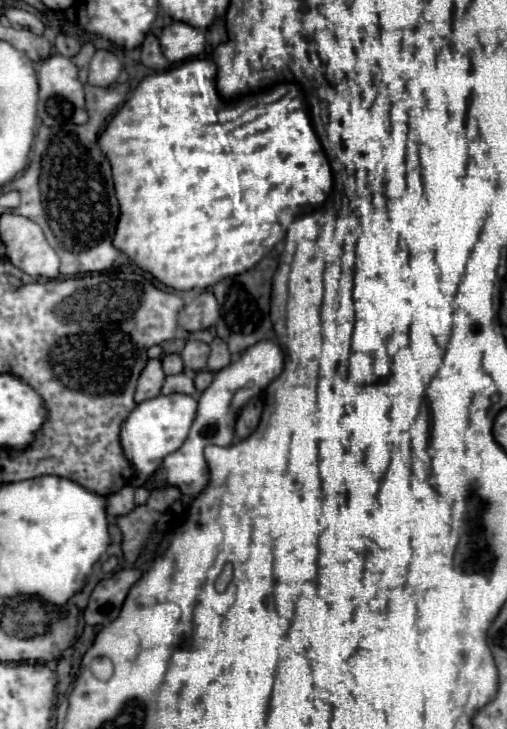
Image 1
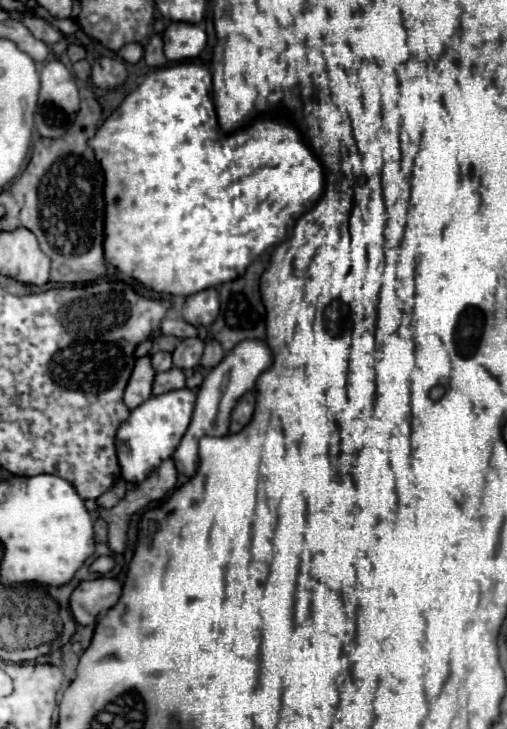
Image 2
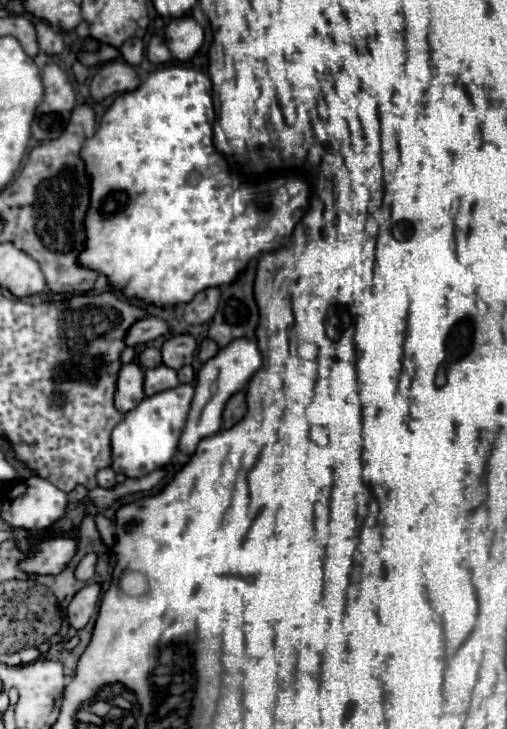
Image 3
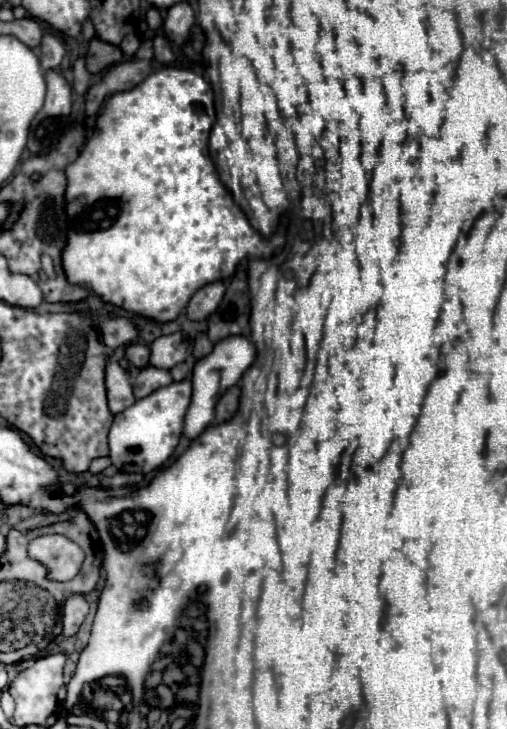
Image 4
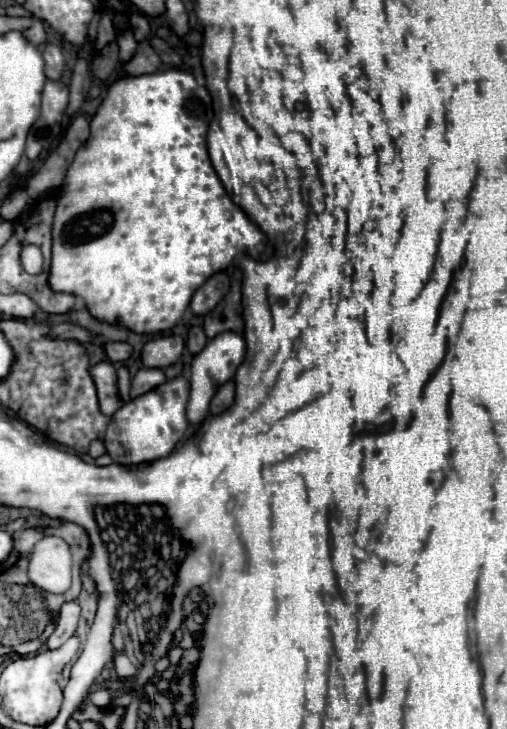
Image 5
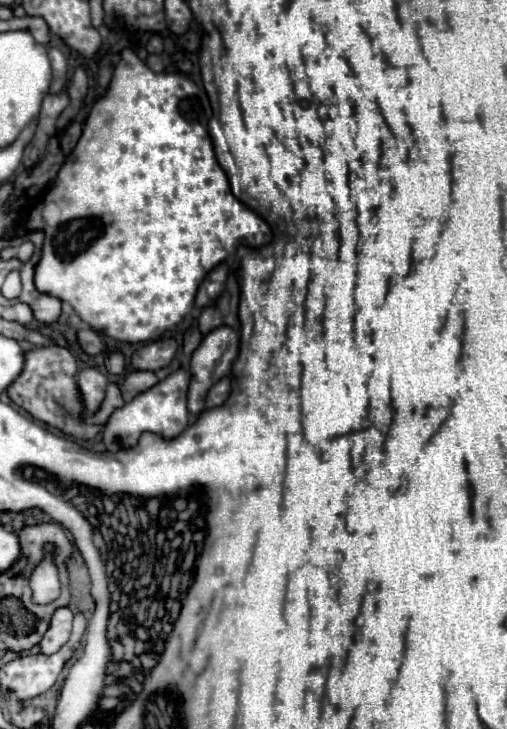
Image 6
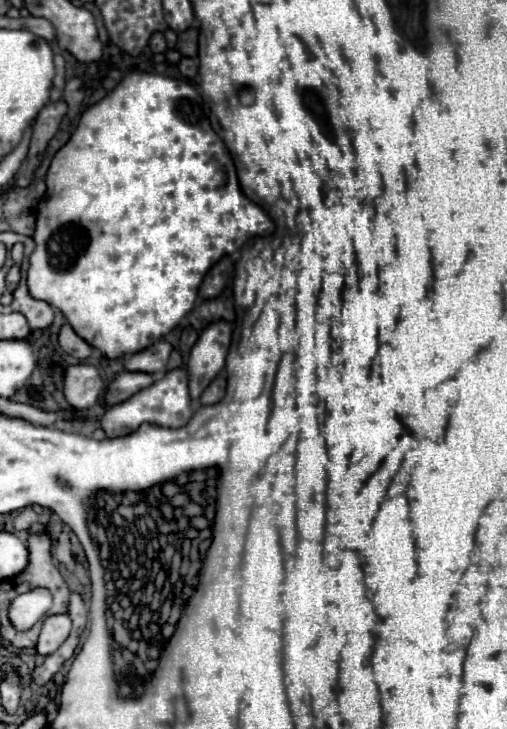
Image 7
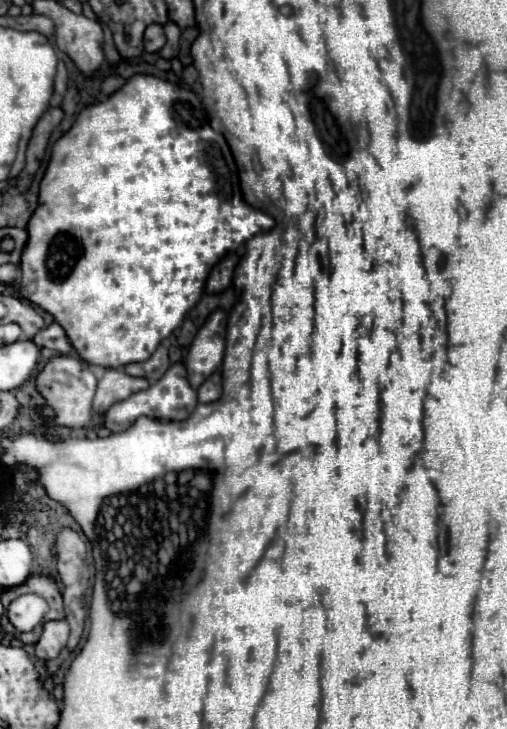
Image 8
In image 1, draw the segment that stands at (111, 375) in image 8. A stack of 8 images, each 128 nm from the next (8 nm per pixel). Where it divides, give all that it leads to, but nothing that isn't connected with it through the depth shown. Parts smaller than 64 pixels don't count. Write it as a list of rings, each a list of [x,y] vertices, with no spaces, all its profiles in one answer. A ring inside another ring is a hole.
[[[174,374],[174,376],[166,376],[164,386],[162,386],[162,394],[174,394],[174,392],[182,392],[182,394],[194,394],[194,382],[188,374]]]

